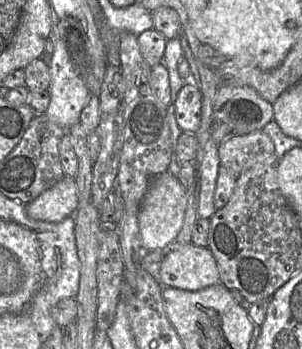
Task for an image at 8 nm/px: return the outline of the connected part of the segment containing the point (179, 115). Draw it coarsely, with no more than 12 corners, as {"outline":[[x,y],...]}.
{"outline":[[185,84],[178,93],[175,116],[184,133],[201,123],[202,94]]}

